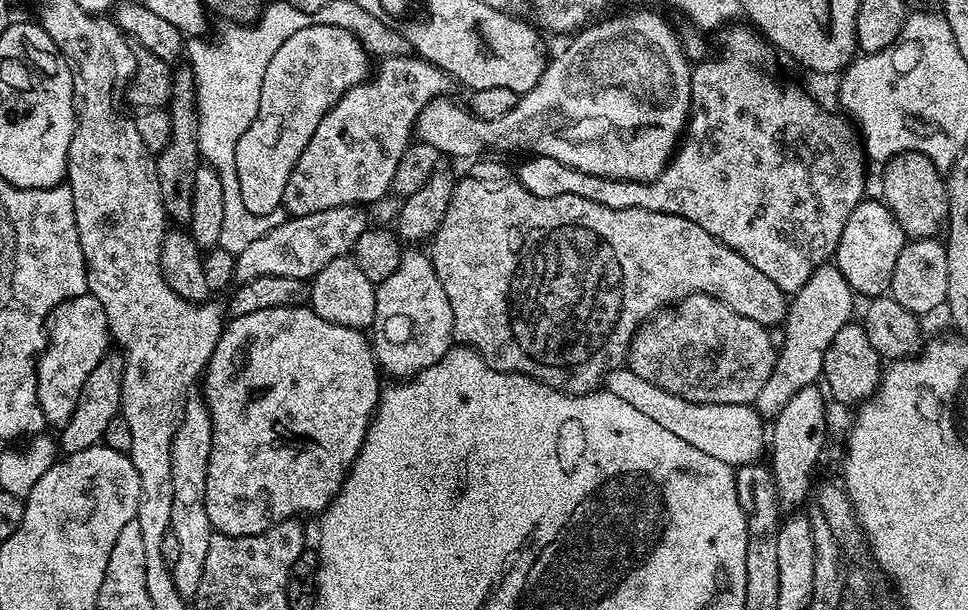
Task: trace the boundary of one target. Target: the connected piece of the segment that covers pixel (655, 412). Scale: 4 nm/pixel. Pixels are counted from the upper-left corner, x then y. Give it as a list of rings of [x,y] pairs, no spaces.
[[[627,366],[609,372],[604,377],[603,387],[610,394],[618,394],[618,398],[634,406],[634,410],[642,410],[646,418],[654,418],[658,426],[670,430],[670,434],[682,438],[682,442],[694,446],[694,450],[702,450],[702,454],[710,454],[710,458],[726,462],[733,470],[741,464],[757,463],[763,452],[765,455],[766,420],[752,404],[690,402],[686,398],[678,398],[678,394],[670,394],[670,390],[662,390],[662,386],[654,386],[654,382],[646,382],[646,378],[634,374],[634,370]]]

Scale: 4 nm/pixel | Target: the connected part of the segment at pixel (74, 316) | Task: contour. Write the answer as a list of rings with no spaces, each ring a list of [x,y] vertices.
[[[90,294],[75,296],[72,300],[62,302],[50,317],[50,327],[48,328],[48,344],[44,351],[40,353],[36,362],[36,393],[38,402],[42,406],[42,414],[53,429],[63,428],[66,422],[70,422],[70,414],[74,414],[74,406],[78,402],[78,394],[82,394],[82,386],[86,383],[86,378],[90,378],[90,373],[98,362],[110,350],[110,337],[108,334],[108,319],[106,310],[102,310],[102,302]]]

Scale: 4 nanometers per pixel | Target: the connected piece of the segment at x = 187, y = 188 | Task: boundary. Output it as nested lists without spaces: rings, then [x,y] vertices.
[[[191,67],[176,68],[172,75],[171,98],[166,105],[171,118],[170,141],[155,157],[159,190],[162,194],[164,213],[176,224],[186,224],[193,205],[193,188],[196,172],[201,163],[198,146],[198,122],[196,110],[196,80]]]

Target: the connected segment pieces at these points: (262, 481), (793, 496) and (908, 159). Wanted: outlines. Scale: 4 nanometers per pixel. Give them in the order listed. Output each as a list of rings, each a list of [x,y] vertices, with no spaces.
[[[311,307],[258,310],[254,314],[231,317],[214,346],[214,354],[208,359],[208,367],[202,373],[202,395],[208,403],[212,419],[212,445],[210,460],[206,466],[206,514],[213,529],[228,536],[253,536],[270,530],[270,526],[283,520],[303,517],[303,512],[323,513],[340,492],[340,487],[344,485],[344,480],[356,461],[356,455],[360,453],[360,447],[368,433],[368,425],[372,423],[376,405],[380,402],[380,376],[382,377],[382,372],[377,365],[369,337],[361,329],[338,326],[334,322],[326,322],[326,318],[318,318]]]
[[[815,384],[794,394],[773,419],[774,428],[772,430],[771,427],[770,430],[770,467],[776,496],[783,513],[792,514],[799,511],[808,496],[814,466],[826,444],[826,402],[828,403],[828,400],[823,389]]]
[[[904,152],[885,163],[882,200],[909,239],[937,239],[948,229],[948,189],[941,171],[921,152]]]

